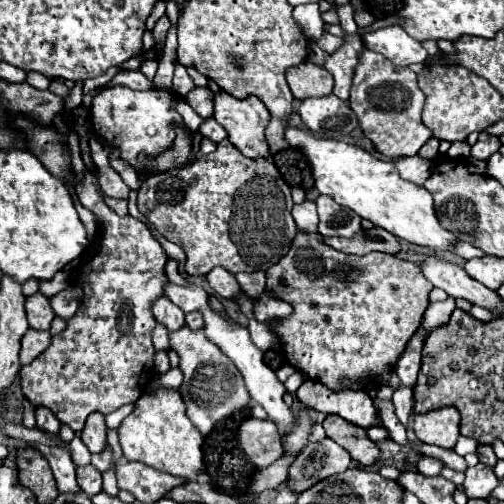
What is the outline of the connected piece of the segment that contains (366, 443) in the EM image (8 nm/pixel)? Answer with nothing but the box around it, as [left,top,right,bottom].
[323,415,379,467]

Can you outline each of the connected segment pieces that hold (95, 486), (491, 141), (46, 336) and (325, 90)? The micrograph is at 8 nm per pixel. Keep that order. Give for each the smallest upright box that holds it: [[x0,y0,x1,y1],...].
[[77,465,101,497],[471,131,501,161],[21,329,51,365],[285,61,333,101]]

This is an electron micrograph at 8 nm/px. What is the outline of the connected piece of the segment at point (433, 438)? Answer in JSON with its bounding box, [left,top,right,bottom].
[413,407,459,449]

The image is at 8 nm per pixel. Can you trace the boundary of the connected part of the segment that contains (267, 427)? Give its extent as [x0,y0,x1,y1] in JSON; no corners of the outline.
[239,417,283,467]

